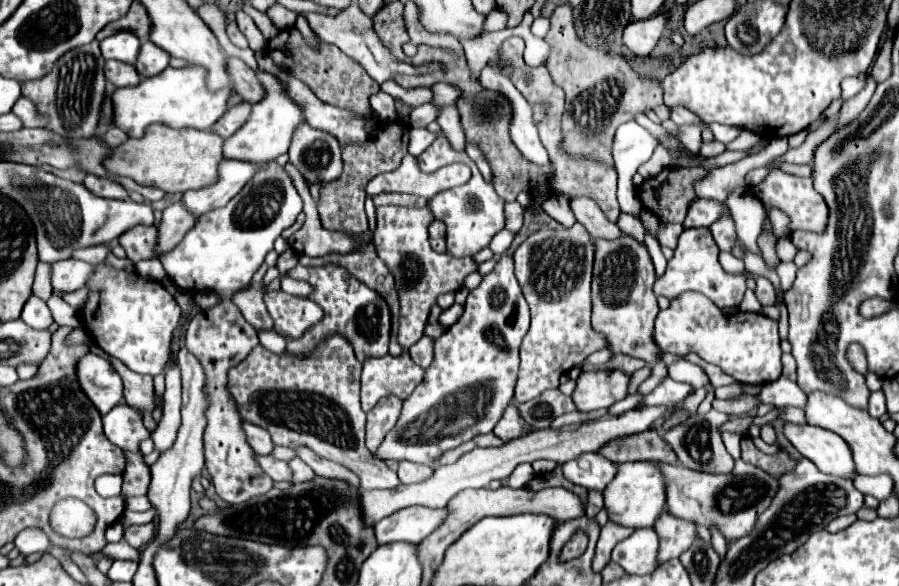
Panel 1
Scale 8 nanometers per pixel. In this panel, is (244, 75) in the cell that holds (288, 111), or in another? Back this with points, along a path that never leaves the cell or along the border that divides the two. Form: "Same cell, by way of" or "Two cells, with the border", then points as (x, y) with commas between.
Two cells, with the border (248, 66), (251, 66), (256, 71), (261, 85), (265, 88), (264, 98), (257, 104), (252, 105)

